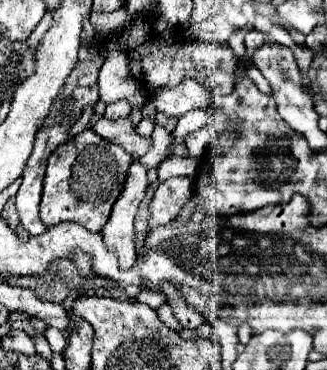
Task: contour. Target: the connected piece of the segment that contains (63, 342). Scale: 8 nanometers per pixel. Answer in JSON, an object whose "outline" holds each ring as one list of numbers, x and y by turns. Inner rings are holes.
{"outline":[[47,326,45,336,47,336,47,342,49,342,51,348,65,348,67,346,67,338,65,338,65,332,63,330,57,330,53,326]]}

